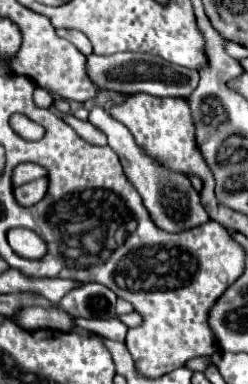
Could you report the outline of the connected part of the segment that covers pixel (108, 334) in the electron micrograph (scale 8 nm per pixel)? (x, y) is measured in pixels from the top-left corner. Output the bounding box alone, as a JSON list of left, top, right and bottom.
[76,318,128,342]

